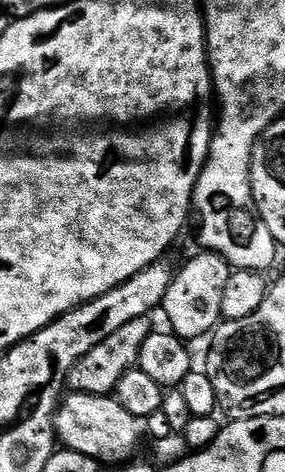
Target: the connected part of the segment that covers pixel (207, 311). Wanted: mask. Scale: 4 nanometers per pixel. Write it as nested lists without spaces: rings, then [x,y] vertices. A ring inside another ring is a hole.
[[[201,250],[200,255],[196,255],[184,268],[177,270],[170,281],[170,289],[166,289],[166,297],[162,304],[162,312],[168,318],[171,334],[177,335],[178,338],[185,341],[200,339],[211,336],[216,328],[220,326],[224,319],[222,313],[222,297],[226,293],[226,281],[230,281],[233,268],[228,266],[228,262],[220,255],[215,255],[213,251]]]

